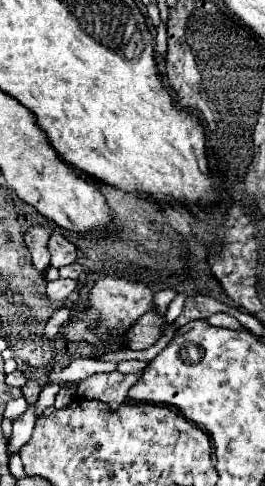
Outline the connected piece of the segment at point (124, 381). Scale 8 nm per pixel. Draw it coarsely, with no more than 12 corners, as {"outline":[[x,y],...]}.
{"outline":[[119,371],[81,381],[81,399],[103,401],[117,411],[139,373]]}

